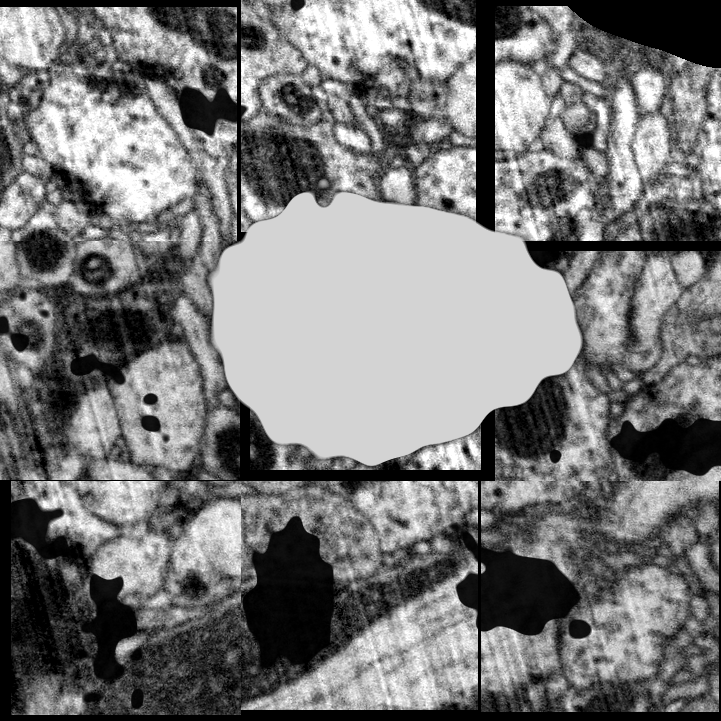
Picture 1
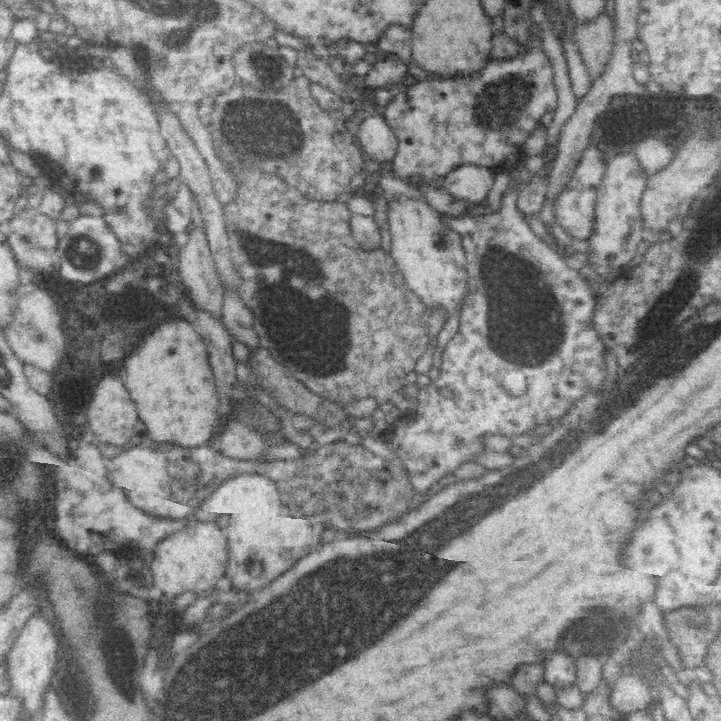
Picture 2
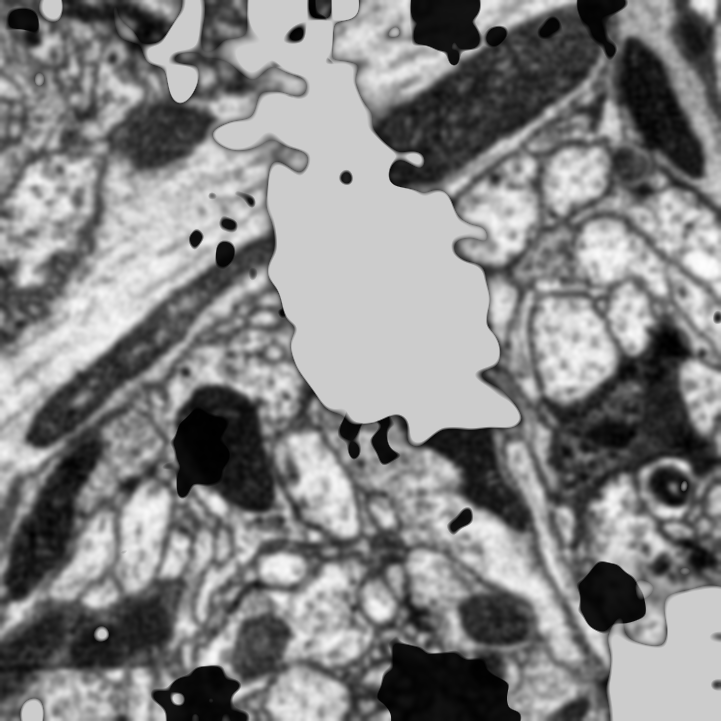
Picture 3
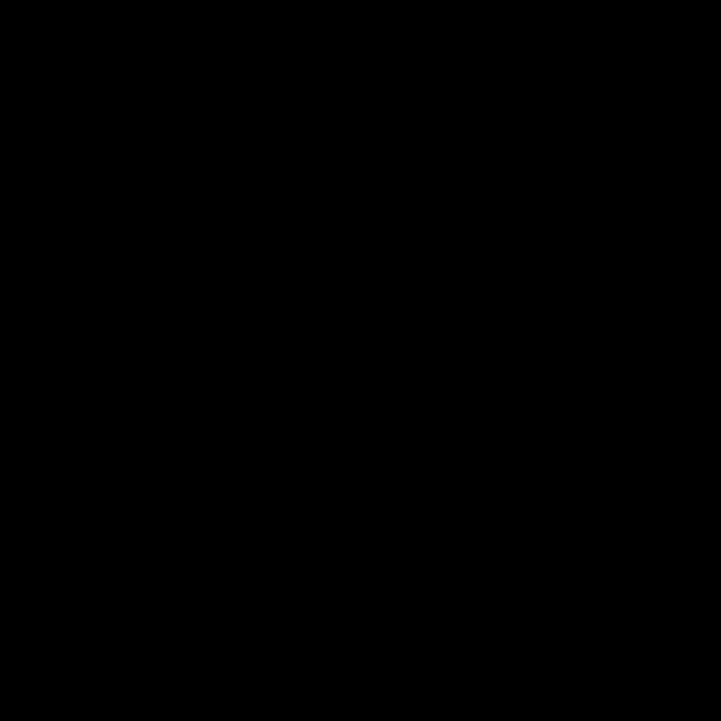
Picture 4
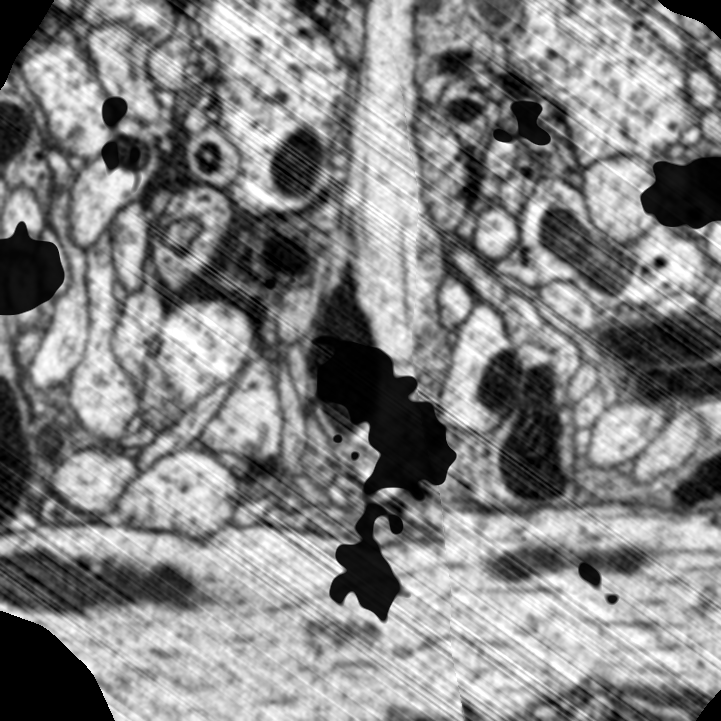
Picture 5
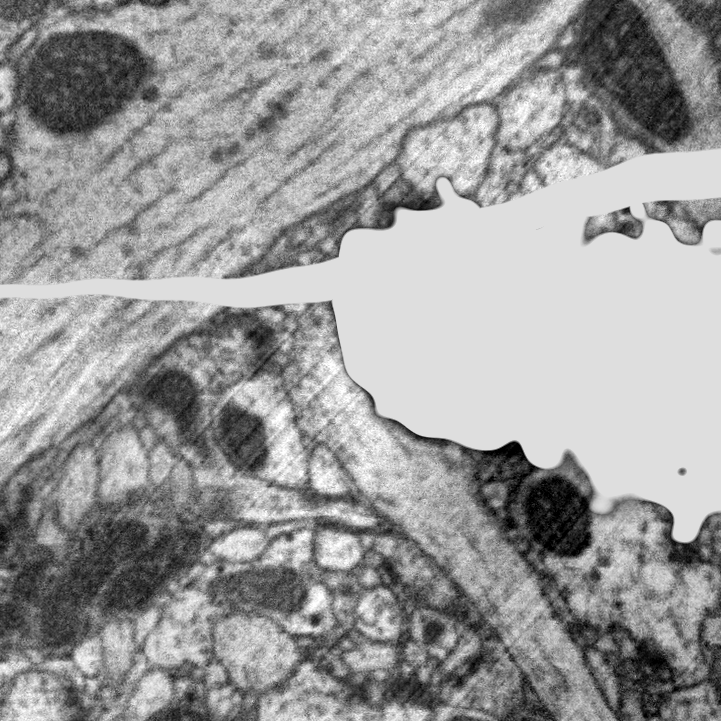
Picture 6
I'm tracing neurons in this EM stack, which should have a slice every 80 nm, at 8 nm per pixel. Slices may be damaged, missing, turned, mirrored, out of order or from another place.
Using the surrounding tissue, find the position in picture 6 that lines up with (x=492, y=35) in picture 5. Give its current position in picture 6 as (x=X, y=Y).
(x=458, y=711)

